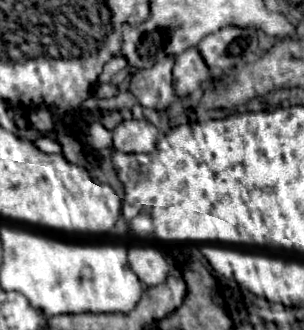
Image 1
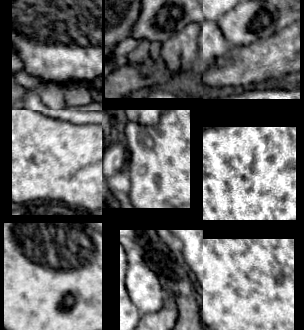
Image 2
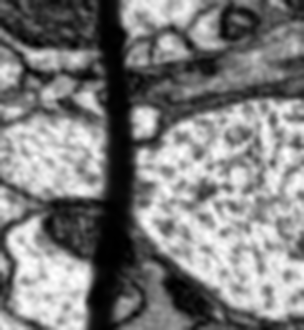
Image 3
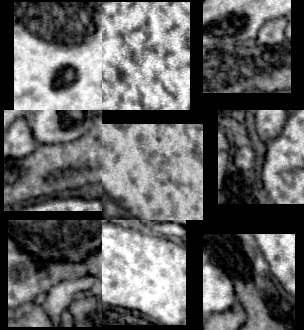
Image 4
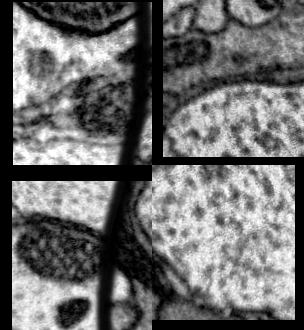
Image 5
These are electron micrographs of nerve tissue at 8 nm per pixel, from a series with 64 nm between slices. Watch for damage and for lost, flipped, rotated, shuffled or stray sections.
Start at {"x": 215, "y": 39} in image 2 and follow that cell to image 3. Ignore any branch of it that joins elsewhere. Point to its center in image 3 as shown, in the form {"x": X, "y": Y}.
{"x": 171, "y": 50}

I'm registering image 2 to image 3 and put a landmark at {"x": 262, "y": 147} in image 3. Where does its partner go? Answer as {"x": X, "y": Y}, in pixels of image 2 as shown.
{"x": 259, "y": 172}

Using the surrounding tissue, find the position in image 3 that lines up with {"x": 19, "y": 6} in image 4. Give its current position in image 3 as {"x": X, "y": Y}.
{"x": 48, "y": 222}

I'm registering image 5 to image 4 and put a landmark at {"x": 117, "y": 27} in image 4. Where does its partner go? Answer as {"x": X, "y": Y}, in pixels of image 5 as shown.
{"x": 226, "y": 115}

